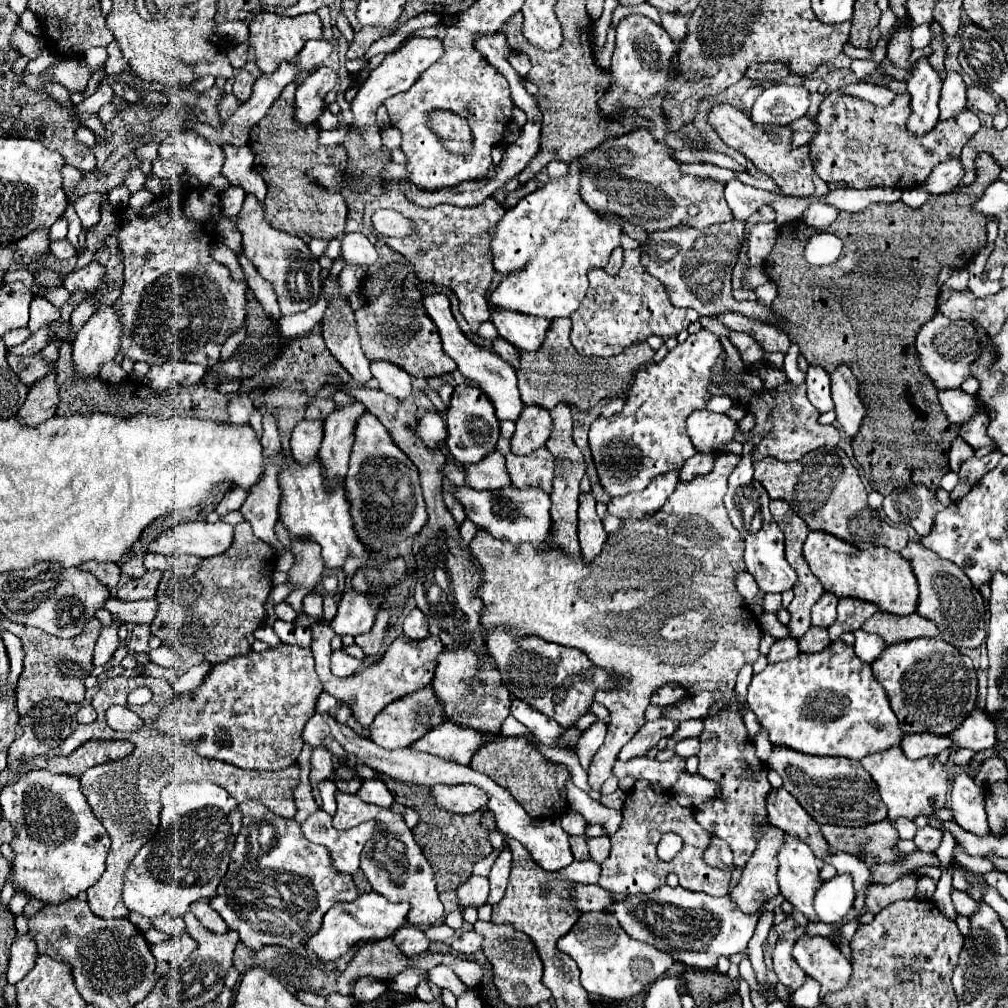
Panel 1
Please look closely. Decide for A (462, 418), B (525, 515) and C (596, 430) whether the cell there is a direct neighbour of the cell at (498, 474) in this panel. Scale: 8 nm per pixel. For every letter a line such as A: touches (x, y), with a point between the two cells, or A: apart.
A: touches (479, 461)
B: touches (486, 489)
C: apart

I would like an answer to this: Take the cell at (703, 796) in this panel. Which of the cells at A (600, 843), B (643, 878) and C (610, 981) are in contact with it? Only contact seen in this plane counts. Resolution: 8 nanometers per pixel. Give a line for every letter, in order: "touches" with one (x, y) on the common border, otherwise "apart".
A: apart
B: touches (679, 803)
C: apart

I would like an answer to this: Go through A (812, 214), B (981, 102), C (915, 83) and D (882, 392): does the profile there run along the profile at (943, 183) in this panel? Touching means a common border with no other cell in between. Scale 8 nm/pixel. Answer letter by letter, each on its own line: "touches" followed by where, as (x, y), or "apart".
A: apart
B: apart
C: apart
D: touches (943, 193)

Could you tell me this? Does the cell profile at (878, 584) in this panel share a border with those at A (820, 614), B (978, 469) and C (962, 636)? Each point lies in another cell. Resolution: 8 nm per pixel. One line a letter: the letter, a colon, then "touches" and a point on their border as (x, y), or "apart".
A: touches (832, 594)
B: apart
C: touches (914, 577)

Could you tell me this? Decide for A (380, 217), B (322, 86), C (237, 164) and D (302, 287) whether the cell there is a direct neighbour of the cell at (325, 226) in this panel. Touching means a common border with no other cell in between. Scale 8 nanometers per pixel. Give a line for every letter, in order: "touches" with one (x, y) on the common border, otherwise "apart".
A: apart
B: touches (292, 113)
C: touches (258, 172)
D: touches (279, 229)

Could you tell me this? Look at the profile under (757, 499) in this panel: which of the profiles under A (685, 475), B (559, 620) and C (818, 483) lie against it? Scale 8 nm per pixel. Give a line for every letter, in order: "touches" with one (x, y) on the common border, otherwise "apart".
A: apart
B: touches (729, 517)
C: touches (759, 482)

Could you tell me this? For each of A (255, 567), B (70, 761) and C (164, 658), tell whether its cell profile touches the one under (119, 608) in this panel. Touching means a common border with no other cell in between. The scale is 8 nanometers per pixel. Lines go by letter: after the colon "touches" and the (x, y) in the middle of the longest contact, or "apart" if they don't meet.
A: touches (156, 610)
B: apart
C: apart

